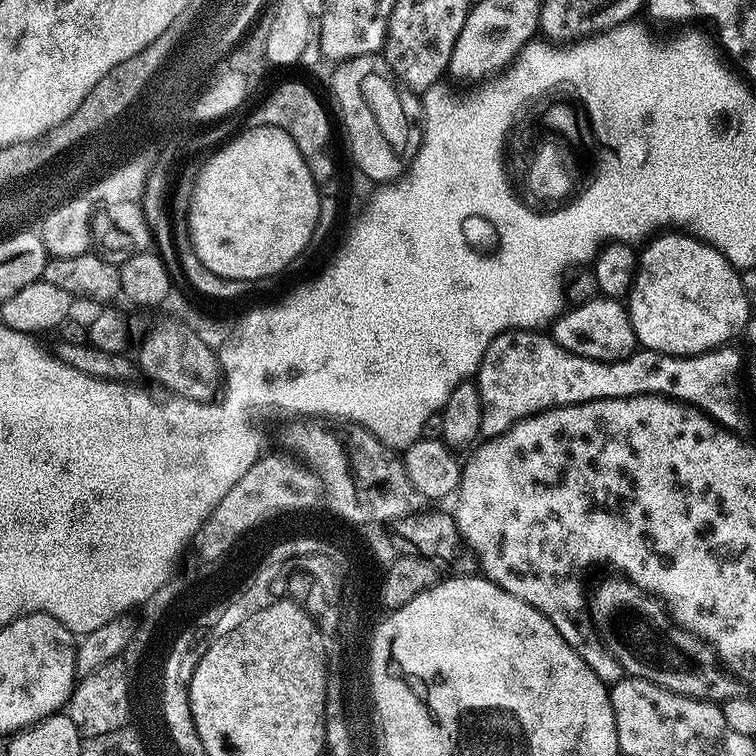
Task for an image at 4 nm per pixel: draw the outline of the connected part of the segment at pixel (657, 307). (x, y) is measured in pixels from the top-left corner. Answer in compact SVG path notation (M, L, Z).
M657 235L651 241L653 244L644 253L639 253L636 278L626 297L628 317L634 326L636 343L641 349L667 356L698 356L739 337L750 319L750 305L743 292L741 273L732 267L732 263L719 250L694 236L672 235L676 236Z

